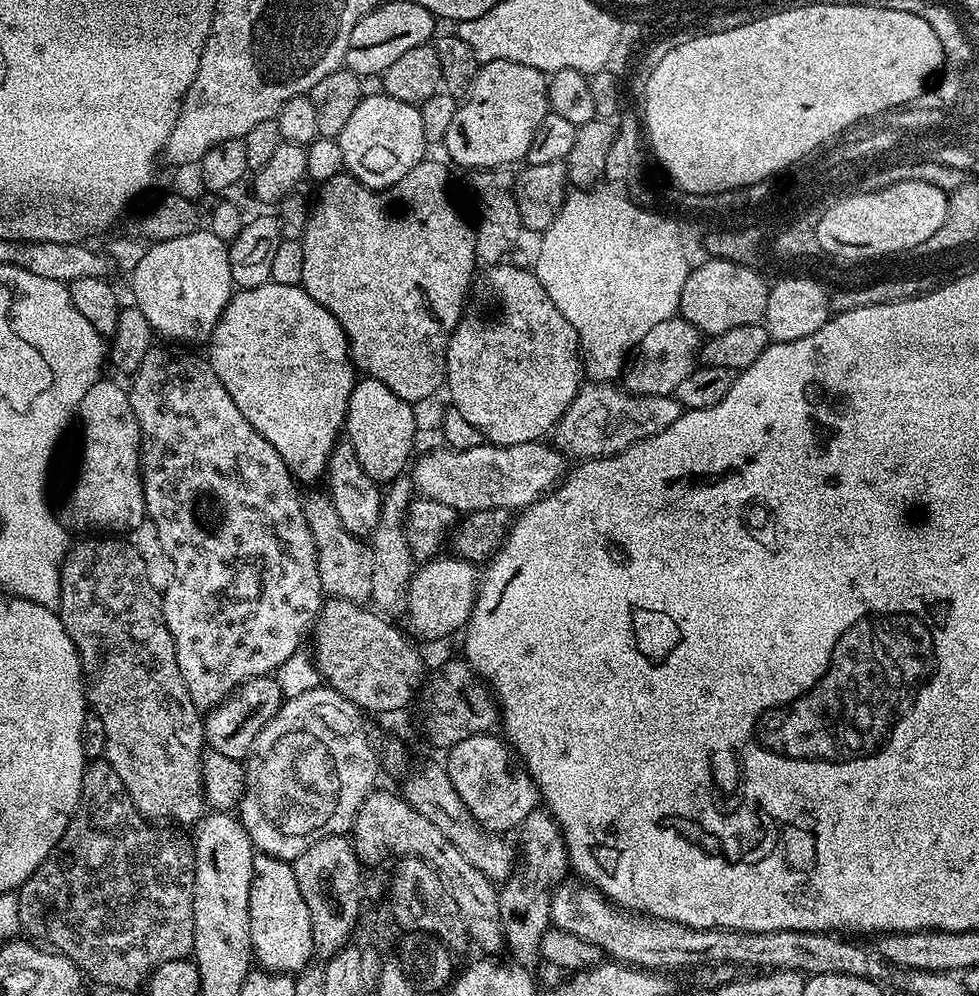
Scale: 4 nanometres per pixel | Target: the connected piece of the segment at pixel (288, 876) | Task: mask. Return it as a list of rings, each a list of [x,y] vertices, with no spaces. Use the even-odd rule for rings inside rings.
[[[273,856],[252,857],[250,886],[250,938],[254,960],[263,971],[299,974],[314,960],[310,913],[299,890],[293,865]]]

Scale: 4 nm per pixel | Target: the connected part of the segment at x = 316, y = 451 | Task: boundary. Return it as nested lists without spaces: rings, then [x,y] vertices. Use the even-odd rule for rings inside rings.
[[[269,282],[257,288],[245,288],[233,295],[206,347],[208,363],[222,386],[226,386],[226,394],[234,398],[234,406],[242,410],[246,422],[250,422],[250,426],[254,426],[254,430],[258,430],[258,434],[262,434],[262,438],[278,450],[297,481],[319,481],[325,475],[328,457],[344,427],[344,415],[354,383],[348,339],[338,318],[314,302],[301,285]]]

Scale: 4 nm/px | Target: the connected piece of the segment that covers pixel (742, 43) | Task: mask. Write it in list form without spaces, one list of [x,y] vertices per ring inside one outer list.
[[[807,8],[791,11],[791,13],[772,16],[764,23],[752,24],[751,27],[740,28],[723,35],[712,35],[708,39],[696,40],[687,47],[671,52],[660,67],[655,68],[655,75],[648,91],[648,117],[643,121],[651,125],[653,139],[659,159],[671,169],[672,175],[686,188],[699,189],[702,193],[710,193],[714,188],[724,185],[741,184],[744,181],[756,180],[756,177],[775,171],[788,160],[795,159],[800,153],[811,148],[817,140],[824,139],[828,133],[835,132],[849,120],[856,119],[861,113],[872,109],[887,107],[899,108],[913,103],[912,93],[920,87],[920,81],[942,68],[945,63],[944,46],[934,26],[924,16],[906,10],[863,9],[863,8]]]

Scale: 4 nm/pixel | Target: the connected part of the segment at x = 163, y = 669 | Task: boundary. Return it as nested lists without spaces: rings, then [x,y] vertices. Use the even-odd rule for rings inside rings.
[[[96,534],[93,540],[80,540],[64,556],[64,565],[59,565],[60,573],[60,607],[58,615],[66,634],[74,642],[76,651],[80,654],[80,666],[84,670],[86,681],[86,700],[94,711],[100,715],[100,724],[104,727],[104,752],[106,759],[118,770],[118,776],[122,778],[136,809],[144,813],[145,817],[153,818],[161,812],[180,824],[195,825],[205,815],[204,802],[204,775],[200,769],[200,763],[204,761],[206,751],[206,737],[204,734],[204,722],[201,709],[197,708],[194,698],[190,698],[190,690],[186,690],[186,678],[182,678],[182,670],[178,666],[178,654],[176,643],[166,626],[164,617],[164,597],[154,586],[150,586],[150,578],[146,578],[146,566],[142,562],[145,553],[135,548],[133,541],[115,540],[112,534]]]

